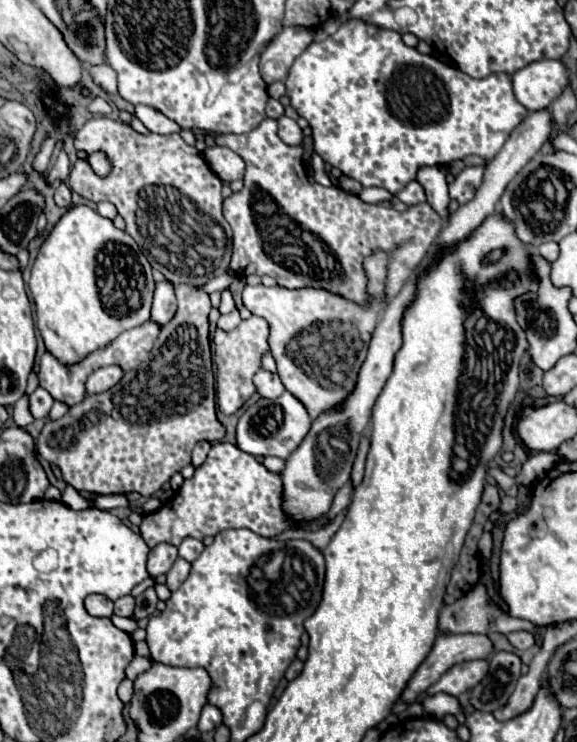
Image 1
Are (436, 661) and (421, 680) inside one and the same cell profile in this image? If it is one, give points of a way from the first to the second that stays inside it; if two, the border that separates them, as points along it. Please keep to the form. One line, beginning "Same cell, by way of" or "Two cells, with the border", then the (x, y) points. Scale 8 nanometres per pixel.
Same cell, by way of (423, 668)

